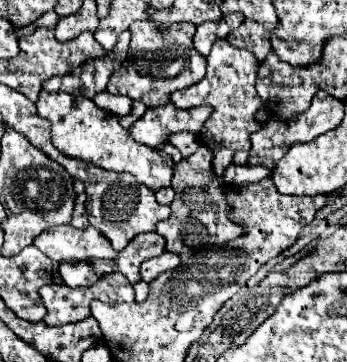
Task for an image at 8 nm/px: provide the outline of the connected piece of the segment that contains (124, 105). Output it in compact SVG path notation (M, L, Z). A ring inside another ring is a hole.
M102 91L100 95L96 95L94 103L106 111L112 111L114 115L126 115L132 107L132 99L128 99L124 95L112 95L108 91Z

